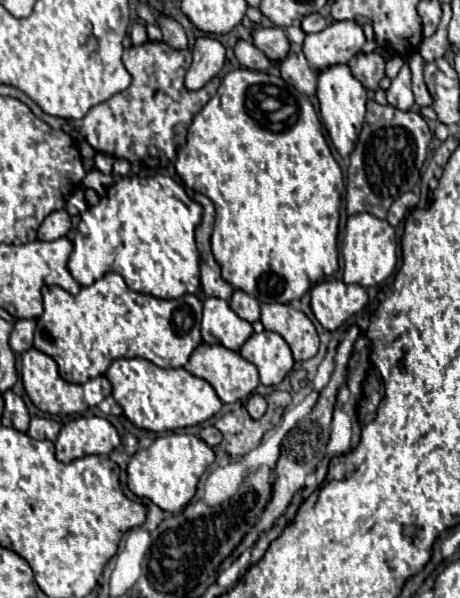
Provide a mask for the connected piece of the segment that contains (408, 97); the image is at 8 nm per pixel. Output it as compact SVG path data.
M403 57L403 67L395 79L391 79L391 87L387 89L387 101L393 107L399 107L403 111L413 107L413 91L411 91L411 69L407 65L407 57Z

